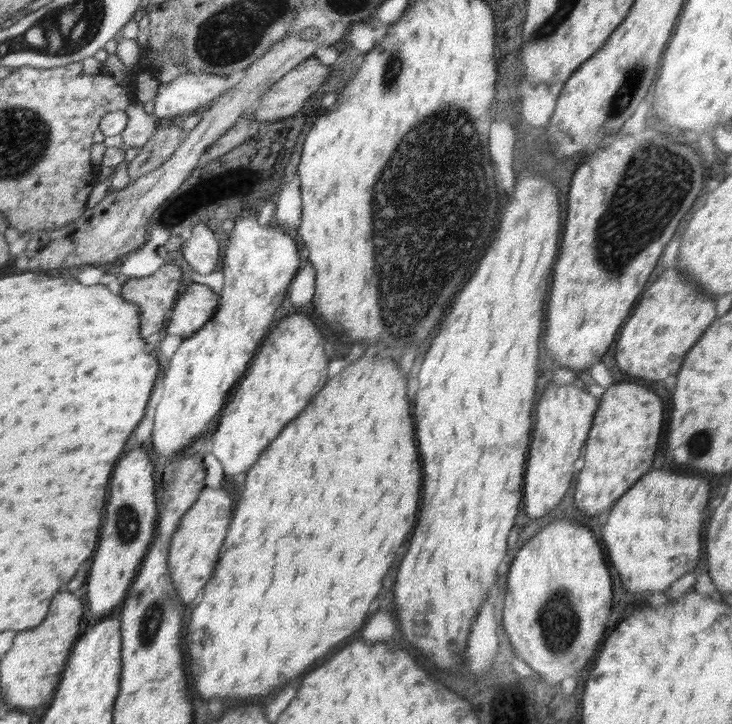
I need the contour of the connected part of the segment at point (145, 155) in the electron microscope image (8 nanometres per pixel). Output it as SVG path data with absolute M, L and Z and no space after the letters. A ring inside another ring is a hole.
M183 117L177 118L176 125L163 123L150 140L142 146L140 152L128 165L130 181L152 172L172 156L185 139L186 132L183 130L182 122Z

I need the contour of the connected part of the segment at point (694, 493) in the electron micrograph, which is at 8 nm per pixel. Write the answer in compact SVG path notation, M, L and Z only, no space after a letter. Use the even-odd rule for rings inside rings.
M654 466L636 484L620 497L612 508L608 521L604 524L602 536L610 552L610 560L614 570L620 574L620 584L628 594L636 598L646 598L638 594L648 592L665 592L672 582L676 582L685 574L692 572L700 562L700 544L702 542L702 517L705 515L708 498L710 496L710 482L706 478L696 478L680 474L680 472L664 471Z

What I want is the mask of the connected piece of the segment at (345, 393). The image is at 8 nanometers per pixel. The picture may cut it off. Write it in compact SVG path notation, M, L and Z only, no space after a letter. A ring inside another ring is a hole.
M362 356L354 364L346 366L338 376L328 380L324 390L310 402L310 406L296 420L292 420L282 429L280 436L262 451L259 460L246 472L246 490L242 492L242 498L236 504L237 508L230 521L228 534L220 549L214 576L206 583L204 598L190 614L186 637L183 639L190 656L198 660L198 664L191 663L188 666L190 684L198 698L202 700L218 698L222 702L232 700L238 704L242 702L252 704L254 700L268 698L276 690L284 688L298 674L306 674L314 664L328 660L328 656L334 652L334 646L338 642L350 638L364 626L370 604L380 592L382 578L392 566L396 550L402 546L402 542L406 540L408 532L416 522L416 510L420 500L418 492L420 492L422 476L420 476L416 442L414 442L414 424L410 418L410 402L406 400L406 384L408 384L406 376L400 376L394 362L386 362L386 360L376 362L374 358Z

